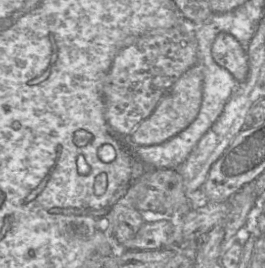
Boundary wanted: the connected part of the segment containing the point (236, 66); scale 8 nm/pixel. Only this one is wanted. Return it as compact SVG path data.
M220 32L213 41L211 51L216 63L227 69L237 83L247 78L249 65L246 50L234 36Z

